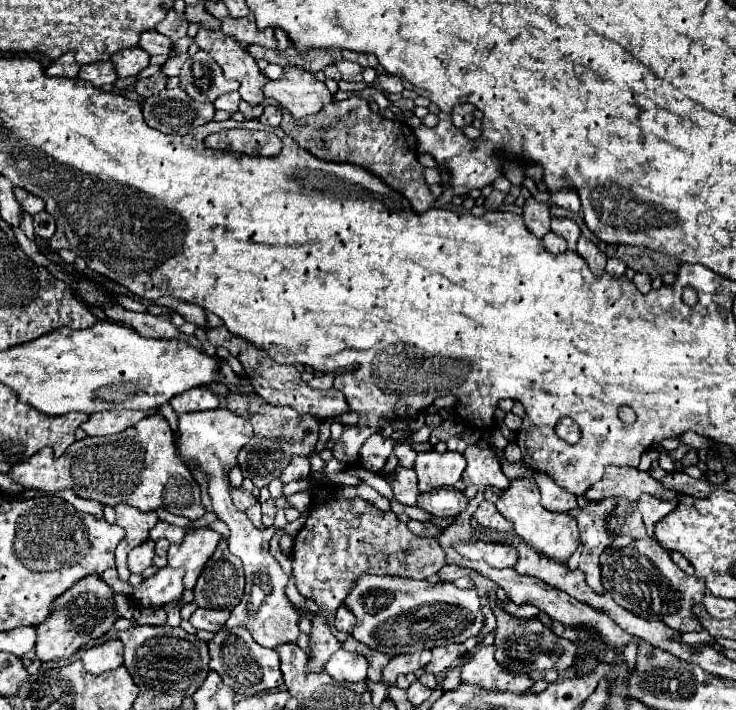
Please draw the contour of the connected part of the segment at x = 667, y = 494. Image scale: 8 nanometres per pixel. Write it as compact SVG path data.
M608 467L606 475L598 483L594 483L592 489L588 489L584 495L590 501L600 499L600 495L638 501L644 493L660 497L662 501L676 497L676 491L664 489L664 485L656 481L650 471L640 471L636 467Z

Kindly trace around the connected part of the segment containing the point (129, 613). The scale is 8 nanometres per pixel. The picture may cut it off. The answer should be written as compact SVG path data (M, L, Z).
M115 593L114 601L115 601L116 611L119 617L126 619L133 618L134 604L128 597Z

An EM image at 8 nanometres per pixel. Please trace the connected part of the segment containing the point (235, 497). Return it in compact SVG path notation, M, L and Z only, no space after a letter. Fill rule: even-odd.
M232 489L232 501L234 501L238 511L246 511L252 505L258 503L258 499L250 491L246 491L246 489Z

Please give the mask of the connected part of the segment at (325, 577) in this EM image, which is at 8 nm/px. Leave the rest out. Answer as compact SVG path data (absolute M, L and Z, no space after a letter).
M318 495L318 497L320 497L318 507L310 511L306 525L296 533L294 549L292 549L296 587L304 597L312 599L320 607L320 611L314 613L312 619L312 633L310 633L312 653L310 653L308 671L320 671L328 663L328 659L342 647L340 641L336 643L336 637L332 633L326 615L336 613L336 609L344 603L344 597L348 597L348 593L352 591L352 585L356 585L358 577L372 573L372 575L404 575L410 579L428 579L446 565L446 555L440 543L436 539L422 539L412 535L406 523L398 521L394 513L382 513L360 497L354 499L344 499L338 495Z

